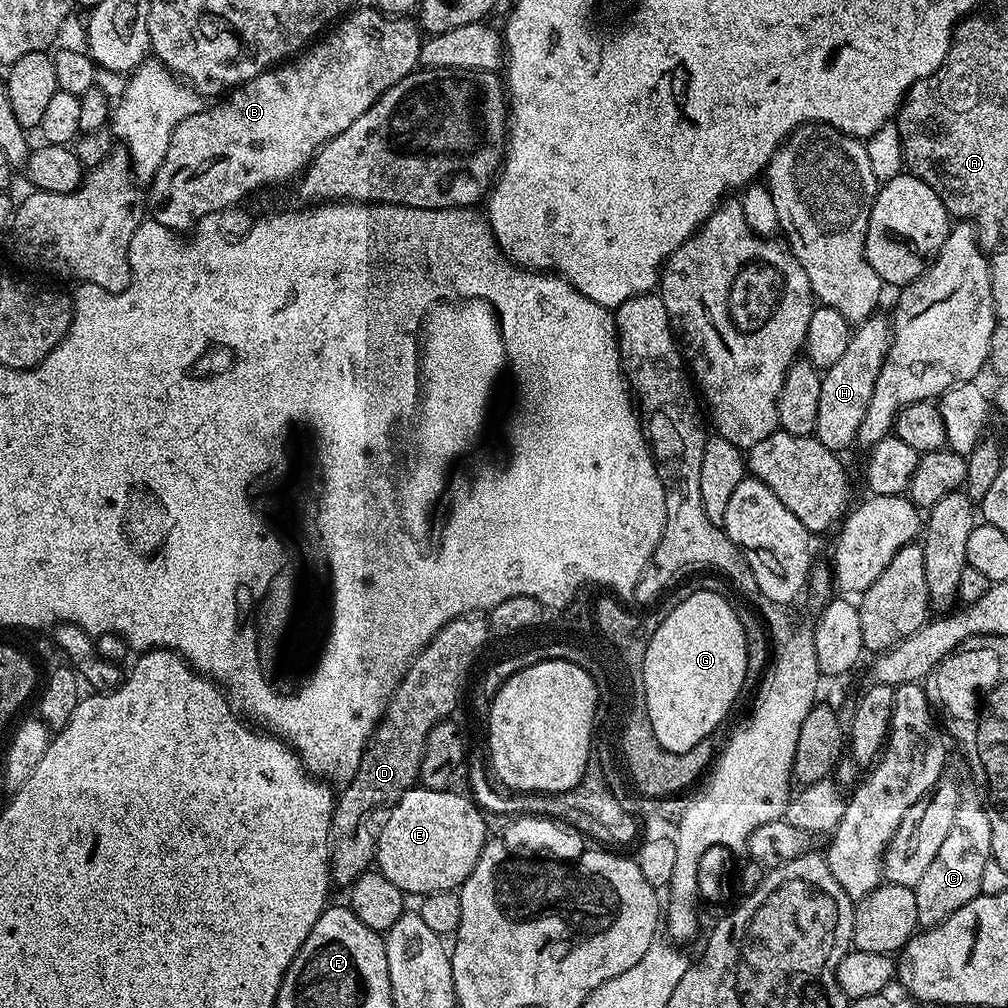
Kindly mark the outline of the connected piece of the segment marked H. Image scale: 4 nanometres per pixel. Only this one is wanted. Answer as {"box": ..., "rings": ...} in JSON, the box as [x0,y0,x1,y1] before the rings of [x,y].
{"box":[814,314,892,454],"rings":[[[873,314],[863,320],[860,325],[848,337],[846,354],[834,362],[820,377],[822,394],[818,394],[818,422],[814,433],[816,440],[826,446],[826,450],[837,454],[843,453],[843,448],[857,443],[856,435],[862,426],[862,418],[866,418],[866,408],[870,406],[870,398],[874,394],[874,382],[878,382],[878,376],[884,366],[884,359],[888,353],[888,347],[892,341],[892,322],[887,315]]]}

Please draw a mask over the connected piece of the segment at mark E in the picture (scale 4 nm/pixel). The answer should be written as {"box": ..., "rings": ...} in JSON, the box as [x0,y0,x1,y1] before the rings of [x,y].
{"box":[375,786,489,898],"rings":[[[423,786],[406,790],[406,794],[400,796],[400,801],[384,819],[380,836],[376,840],[375,867],[383,876],[390,878],[394,886],[398,886],[406,894],[412,895],[413,892],[416,898],[423,898],[429,892],[451,892],[459,889],[460,885],[466,882],[466,878],[470,878],[470,870],[474,870],[489,839],[482,811],[475,799],[467,795],[459,796],[452,791]]]}

